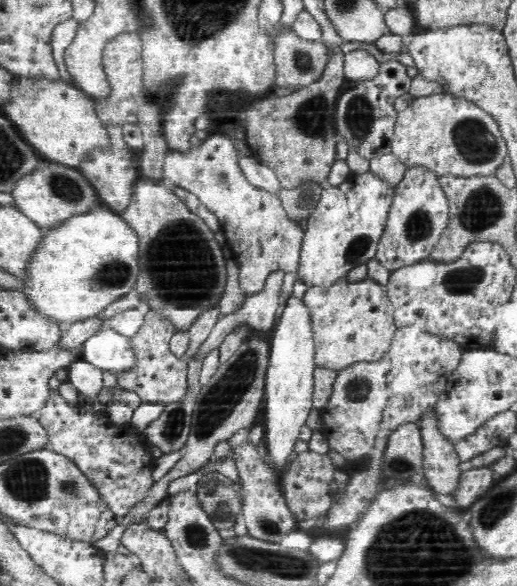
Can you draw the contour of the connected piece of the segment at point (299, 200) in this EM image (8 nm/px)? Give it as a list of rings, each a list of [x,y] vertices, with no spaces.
[[[302,184],[298,188],[284,189],[278,192],[283,208],[286,210],[290,221],[298,223],[306,221],[313,215],[317,208],[323,187],[318,184]]]

